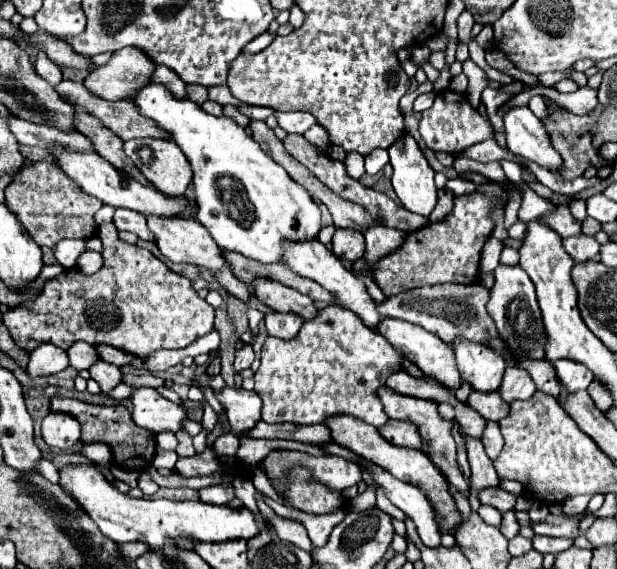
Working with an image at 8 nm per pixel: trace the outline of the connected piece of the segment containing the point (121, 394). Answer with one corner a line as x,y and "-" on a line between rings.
124,383
118,384
112,391
108,393
108,396
116,401
124,401
130,398
132,394
133,387
128,386

